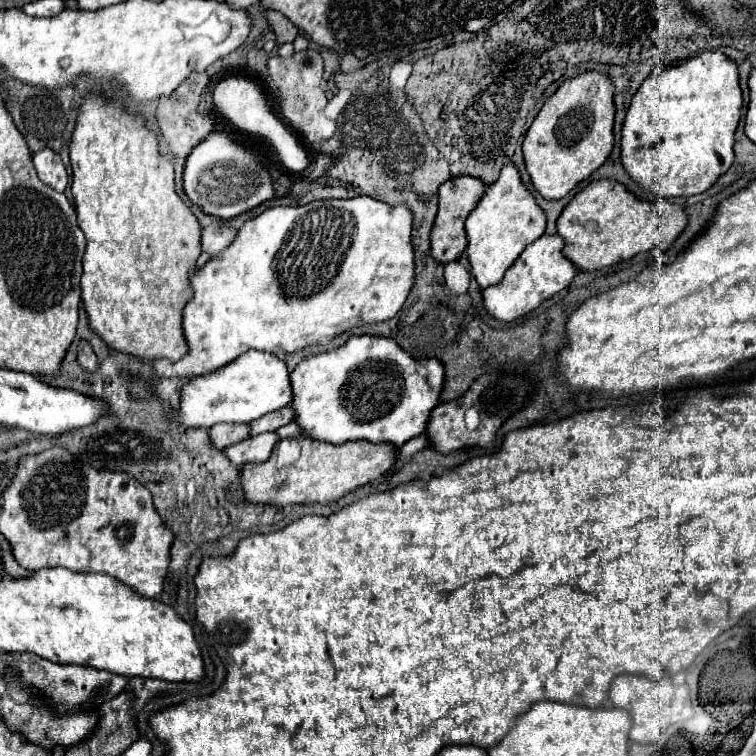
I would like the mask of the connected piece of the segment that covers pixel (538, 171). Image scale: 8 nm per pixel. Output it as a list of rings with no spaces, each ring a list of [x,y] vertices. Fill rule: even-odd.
[[[584,71],[564,81],[542,105],[524,143],[526,169],[544,199],[566,197],[580,181],[588,179],[612,153],[614,145],[614,83],[600,71]]]

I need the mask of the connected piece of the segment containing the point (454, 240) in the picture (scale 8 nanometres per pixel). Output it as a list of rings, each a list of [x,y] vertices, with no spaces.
[[[466,175],[466,177],[452,177],[440,187],[440,207],[436,215],[436,223],[432,229],[432,257],[438,263],[450,263],[460,257],[466,249],[466,229],[464,221],[472,213],[472,209],[480,203],[482,195],[486,191],[486,185],[480,183],[480,179]]]

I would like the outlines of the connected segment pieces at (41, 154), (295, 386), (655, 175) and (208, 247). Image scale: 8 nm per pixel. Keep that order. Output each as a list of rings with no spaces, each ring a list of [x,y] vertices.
[[[44,149],[34,153],[34,169],[38,177],[56,191],[64,191],[68,185],[68,173],[58,153],[52,149]]]
[[[354,335],[346,345],[308,357],[292,371],[292,407],[296,421],[304,429],[302,435],[322,439],[328,443],[346,443],[356,439],[368,439],[374,443],[404,445],[406,441],[420,437],[426,431],[432,409],[440,403],[440,391],[444,385],[444,363],[440,359],[414,359],[394,339],[378,335]]]
[[[720,49],[700,53],[664,71],[652,71],[632,97],[622,127],[622,163],[630,177],[662,197],[688,197],[710,189],[734,161],[734,133],[742,115],[738,81],[738,65]]]
[[[210,225],[202,231],[202,251],[210,255],[218,255],[224,247],[228,247],[236,237],[236,231],[226,225]]]

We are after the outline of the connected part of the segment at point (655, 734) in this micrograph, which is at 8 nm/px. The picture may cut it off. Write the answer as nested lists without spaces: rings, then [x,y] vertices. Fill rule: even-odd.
[[[620,675],[612,681],[608,697],[614,707],[628,711],[628,715],[632,717],[632,727],[628,737],[634,743],[654,743],[670,725],[692,717],[688,687],[674,685],[668,677],[662,681],[648,681],[646,677]]]

